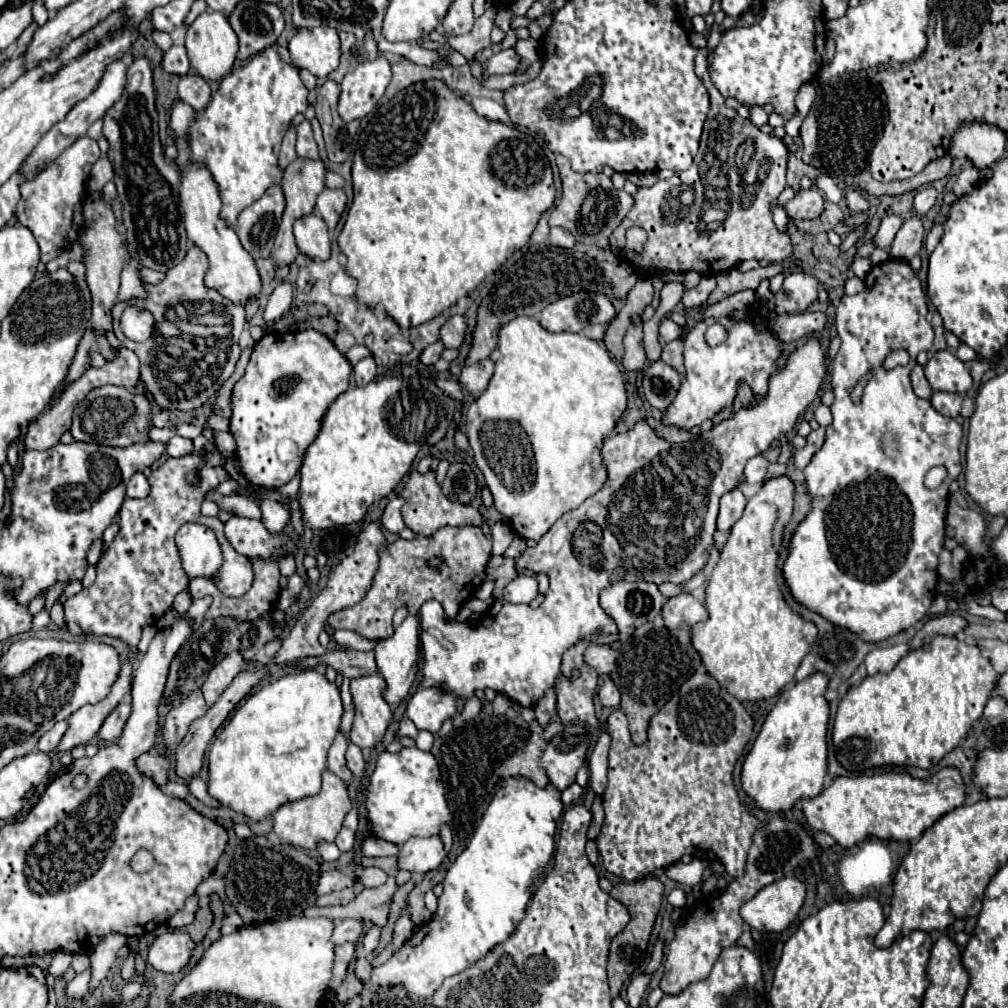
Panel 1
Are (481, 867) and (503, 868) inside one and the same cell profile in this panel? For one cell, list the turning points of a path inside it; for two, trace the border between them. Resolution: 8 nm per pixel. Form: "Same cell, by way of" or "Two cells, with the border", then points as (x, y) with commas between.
Same cell, by way of (492, 863)

